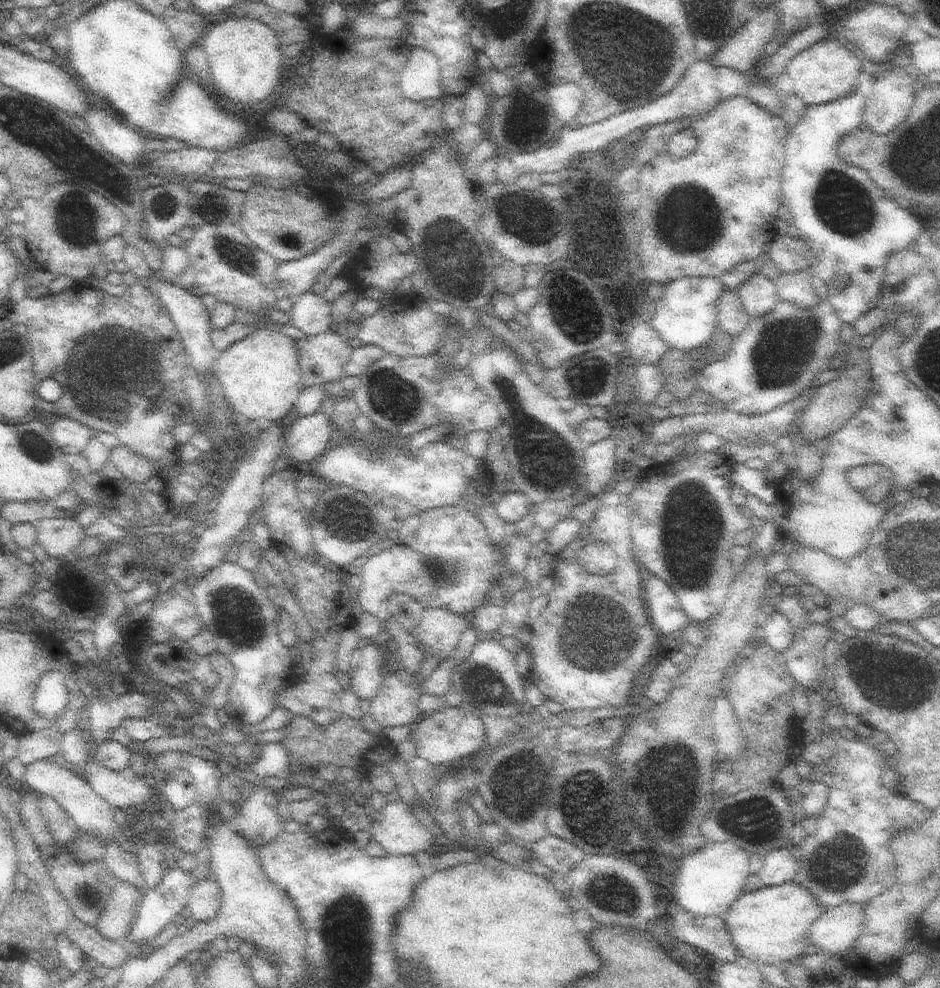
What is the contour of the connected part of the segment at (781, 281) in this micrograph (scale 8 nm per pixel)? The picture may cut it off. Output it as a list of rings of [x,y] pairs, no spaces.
[[[797,272],[797,274],[779,274],[775,282],[779,300],[793,302],[795,306],[803,310],[813,310],[819,306],[819,300],[815,296],[815,290],[811,286],[813,272]]]

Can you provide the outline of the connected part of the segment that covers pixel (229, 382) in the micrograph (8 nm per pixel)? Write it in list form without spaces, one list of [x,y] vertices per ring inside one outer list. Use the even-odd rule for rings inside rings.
[[[259,328],[219,354],[213,364],[213,372],[217,374],[233,412],[245,416],[249,422],[259,418],[267,418],[273,424],[287,420],[305,390],[297,342],[271,328]]]

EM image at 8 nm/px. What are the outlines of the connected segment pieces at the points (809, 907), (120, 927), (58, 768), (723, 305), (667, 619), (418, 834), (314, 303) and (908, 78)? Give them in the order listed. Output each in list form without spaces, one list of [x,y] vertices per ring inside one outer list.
[[[787,882],[773,888],[759,888],[751,894],[741,894],[739,900],[725,912],[723,920],[727,932],[739,954],[751,964],[793,964],[811,952],[811,926],[819,920],[827,908],[815,900],[815,896],[801,884]]]
[[[117,882],[115,890],[111,892],[109,900],[103,906],[99,924],[95,928],[105,938],[123,944],[139,916],[139,906],[143,898],[145,898],[143,888],[129,882]]]
[[[55,758],[53,760],[39,760],[33,762],[29,766],[25,766],[25,776],[23,782],[35,790],[41,796],[51,796],[53,800],[57,800],[59,806],[63,806],[63,810],[75,820],[79,834],[91,834],[91,836],[99,836],[105,840],[105,844],[117,836],[115,828],[117,824],[113,822],[113,806],[109,802],[105,802],[91,786],[87,780],[83,780],[79,774],[75,774],[71,768],[61,766]]]
[[[725,290],[725,294],[719,300],[717,318],[719,318],[719,328],[723,332],[727,332],[731,336],[731,340],[741,336],[741,332],[745,332],[751,324],[751,316],[743,310],[739,296],[729,290]]]
[[[647,574],[647,578],[643,578],[643,586],[645,586],[645,602],[649,608],[649,618],[653,622],[653,626],[659,630],[659,634],[669,634],[675,638],[679,638],[679,632],[687,626],[691,626],[689,616],[683,612],[675,592],[657,576]]]
[[[401,800],[385,802],[373,812],[379,812],[379,820],[371,820],[369,832],[387,856],[415,856],[435,850],[435,838],[425,830],[423,818],[415,818]]]
[[[301,294],[289,312],[289,322],[307,336],[325,334],[333,324],[331,304],[321,294]]]
[[[889,68],[887,74],[879,74],[877,80],[865,84],[865,108],[863,108],[863,118],[865,118],[865,128],[887,136],[891,130],[897,130],[909,116],[913,102],[915,102],[915,92],[913,92],[913,78],[915,74],[903,68]]]

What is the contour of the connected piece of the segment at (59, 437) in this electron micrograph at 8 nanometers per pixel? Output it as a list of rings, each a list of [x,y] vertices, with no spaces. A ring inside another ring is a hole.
[[[59,418],[49,430],[51,430],[55,444],[67,458],[81,456],[89,444],[89,440],[95,436],[93,428],[89,428],[77,420],[71,420],[71,418]]]

